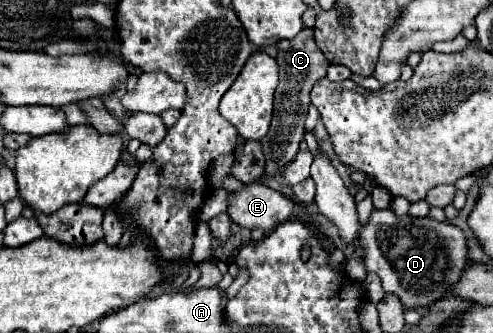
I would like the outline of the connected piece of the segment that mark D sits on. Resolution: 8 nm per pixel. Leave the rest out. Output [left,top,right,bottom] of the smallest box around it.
[358,210,470,310]

